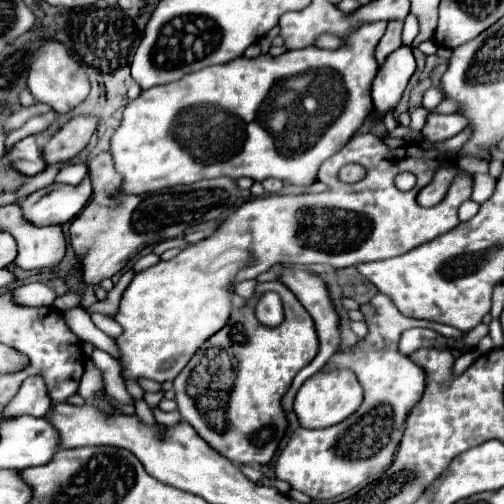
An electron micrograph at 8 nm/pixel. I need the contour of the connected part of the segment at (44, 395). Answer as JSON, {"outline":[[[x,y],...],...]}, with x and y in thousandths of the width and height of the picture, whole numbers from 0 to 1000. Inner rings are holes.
{"outline":[[[60,746],[56,758],[48,758],[36,774],[36,782],[16,798],[8,810],[8,821],[36,825],[36,821],[60,821],[60,825],[87,825],[99,813],[99,786],[91,774],[91,762],[79,746]]]}

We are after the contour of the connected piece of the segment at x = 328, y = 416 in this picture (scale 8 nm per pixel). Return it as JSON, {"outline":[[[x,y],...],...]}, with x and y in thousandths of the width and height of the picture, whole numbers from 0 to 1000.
{"outline":[[[667,734],[667,738],[631,738],[611,750],[587,782],[583,817],[599,849],[651,849],[698,825],[718,802],[718,770],[694,734]]]}

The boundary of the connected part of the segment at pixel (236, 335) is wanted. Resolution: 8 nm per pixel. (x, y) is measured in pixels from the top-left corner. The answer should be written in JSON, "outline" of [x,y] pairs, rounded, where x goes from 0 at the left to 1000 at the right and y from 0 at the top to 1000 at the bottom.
{"outline":[[[524,560],[524,563],[512,563],[504,583],[524,583],[524,579],[532,579],[532,575],[552,579],[556,591],[560,591],[560,599],[563,599],[563,639],[560,639],[556,647],[548,647],[548,651],[528,651],[528,647],[520,647],[520,643],[508,635],[508,627],[504,627],[504,603],[508,603],[512,587],[500,587],[496,595],[488,595],[488,607],[460,615],[452,643],[448,643],[440,655],[433,655],[421,671],[413,671],[413,675],[385,698],[385,706],[381,706],[377,718],[369,722],[365,738],[353,742],[353,750],[345,754],[349,802],[353,802],[353,817],[357,817],[361,833],[373,837],[425,893],[433,893],[440,905],[448,905],[452,913],[472,917],[472,921],[504,921],[504,917],[508,917],[508,921],[532,921],[532,917],[540,913],[540,905],[544,905],[544,897],[548,897],[548,889],[552,889],[552,881],[556,881],[556,873],[560,873],[560,865],[563,865],[563,857],[567,857],[567,845],[571,845],[571,833],[567,833],[567,821],[560,817],[556,794],[560,794],[563,778],[575,770],[583,746],[587,746],[611,718],[619,718],[623,706],[627,706],[627,698],[631,698],[631,667],[627,667],[627,655],[623,655],[623,639],[619,639],[615,623],[603,615],[603,607],[587,595],[587,587],[583,587],[563,563],[556,563],[556,560]]]}

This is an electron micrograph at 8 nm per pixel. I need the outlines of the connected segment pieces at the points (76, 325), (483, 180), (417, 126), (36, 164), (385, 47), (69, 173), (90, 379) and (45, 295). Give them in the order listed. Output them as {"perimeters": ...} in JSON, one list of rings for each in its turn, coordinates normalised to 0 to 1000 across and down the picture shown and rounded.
{"perimeters":[[[[143,611],[123,619],[127,639],[135,643],[135,651],[163,675],[163,679],[179,679],[187,687],[198,687],[206,698],[222,702],[230,710],[234,694],[226,687],[226,675],[218,667],[210,667],[202,655],[194,655],[187,647],[187,639],[179,635],[179,627],[163,615],[163,611]]],[[[940,345],[940,381],[937,381],[937,397],[956,405],[960,397],[968,397],[980,381],[984,357],[972,345]]],[[[829,214],[829,218],[821,218],[821,222],[817,222],[817,246],[813,246],[813,258],[833,262],[837,250],[841,250],[845,230],[849,230],[849,218],[845,218],[845,214]]],[[[56,270],[56,274],[32,282],[24,294],[16,294],[8,302],[8,317],[20,333],[28,333],[32,341],[40,341],[48,349],[71,349],[75,341],[83,341],[91,333],[79,294],[67,282],[67,270]]],[[[786,40],[770,44],[766,67],[762,67],[762,75],[754,79],[754,87],[746,95],[746,119],[750,119],[750,127],[758,127],[762,115],[774,103],[782,103],[786,95],[798,91],[798,52],[802,52],[802,44],[786,44]]],[[[139,325],[139,329],[131,329],[131,333],[123,333],[123,337],[115,341],[109,359],[113,363],[149,369],[163,359],[167,349],[171,349],[171,341],[175,341],[171,325]]],[[[175,714],[175,718],[171,718],[171,742],[163,746],[155,782],[175,798],[175,794],[179,794],[187,782],[194,782],[194,778],[206,778],[202,742],[198,742],[198,734],[183,722],[183,714]]],[[[63,560],[63,563],[48,563],[40,571],[32,571],[24,579],[24,595],[36,607],[60,607],[60,611],[83,611],[83,607],[99,607],[107,599],[111,583],[103,571],[95,571],[91,563],[79,560]]]]}

